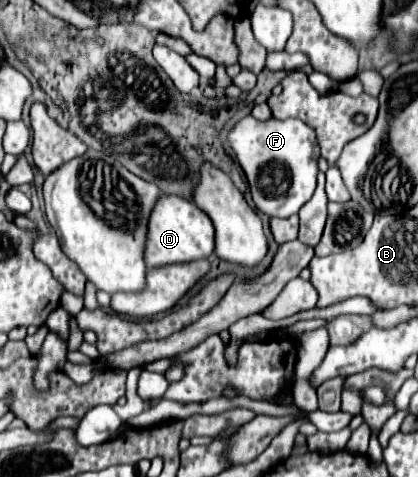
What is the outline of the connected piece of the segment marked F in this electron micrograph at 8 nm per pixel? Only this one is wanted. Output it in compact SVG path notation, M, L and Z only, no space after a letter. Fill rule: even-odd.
M248 115L234 125L234 129L228 135L228 141L236 153L240 167L246 173L254 205L260 213L268 217L290 217L296 215L300 207L312 197L316 189L316 175L318 175L316 159L320 151L314 131L308 125L304 125L298 119L278 121L274 117L264 123L262 121L258 123L252 115ZM270 163L286 165L290 179L272 179L272 181L262 179L262 169Z

